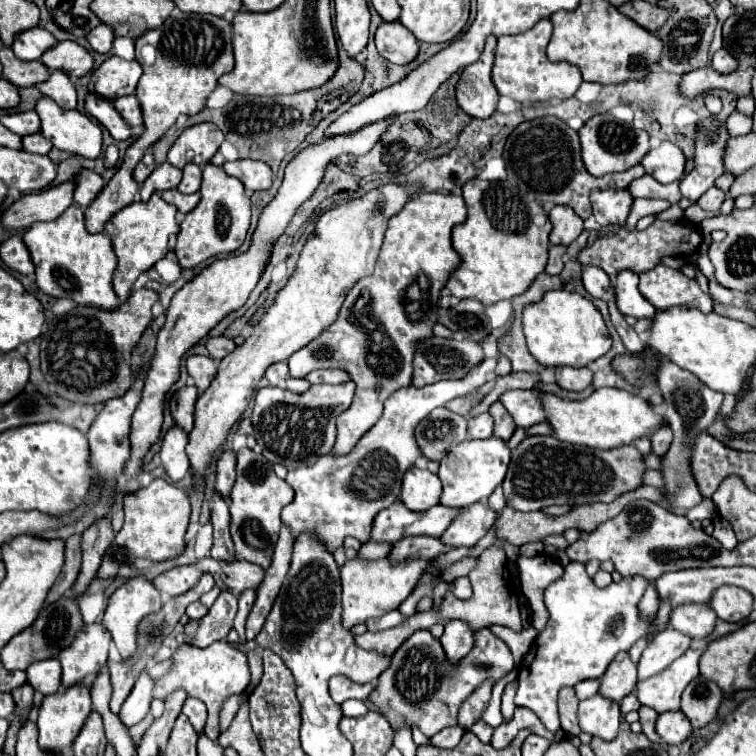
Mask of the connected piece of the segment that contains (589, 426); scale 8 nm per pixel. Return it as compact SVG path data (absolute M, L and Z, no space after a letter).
M597 389L583 401L563 399L553 393L543 391L541 405L545 409L547 423L551 425L553 435L559 441L579 443L579 445L597 447L597 449L613 449L621 445L631 445L633 439L651 433L663 421L663 417L657 415L645 399L629 391L621 391L621 389Z

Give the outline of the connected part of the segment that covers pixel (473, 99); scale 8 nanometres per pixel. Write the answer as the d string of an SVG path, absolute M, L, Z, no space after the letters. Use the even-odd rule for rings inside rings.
M487 37L479 61L461 71L461 79L457 83L457 103L471 117L487 119L497 107L499 93L491 81L495 45L497 37Z

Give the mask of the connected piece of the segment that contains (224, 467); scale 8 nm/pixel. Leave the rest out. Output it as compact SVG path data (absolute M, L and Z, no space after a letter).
M223 451L219 461L217 461L217 485L215 485L215 489L223 497L227 497L233 483L235 483L235 453Z

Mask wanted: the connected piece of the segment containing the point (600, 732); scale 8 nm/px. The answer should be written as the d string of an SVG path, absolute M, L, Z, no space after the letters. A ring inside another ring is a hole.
M595 695L591 699L579 701L579 725L581 731L611 741L617 737L617 729L621 723L619 703L607 701L603 695Z

